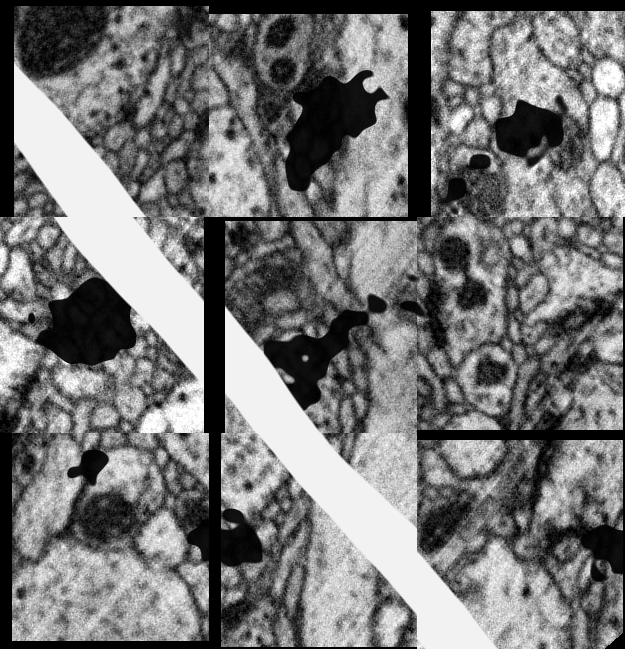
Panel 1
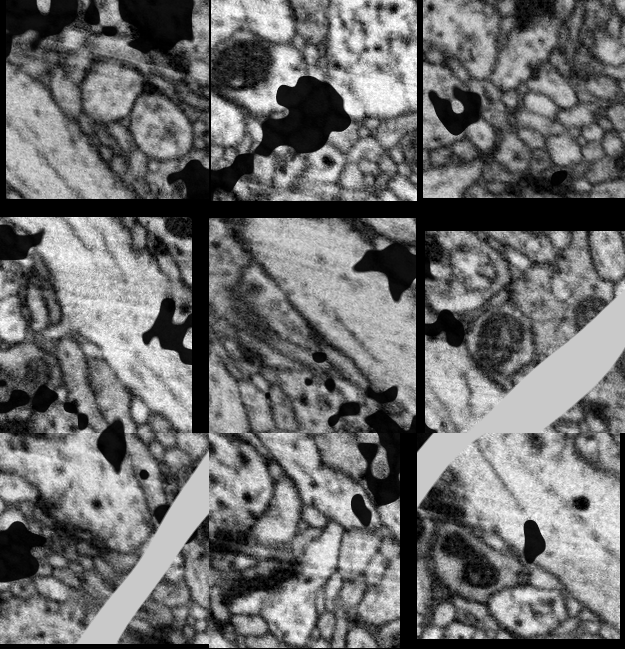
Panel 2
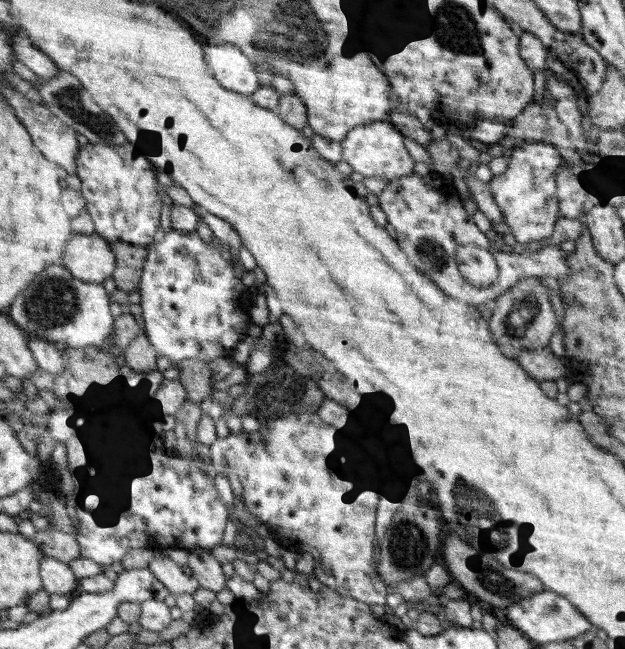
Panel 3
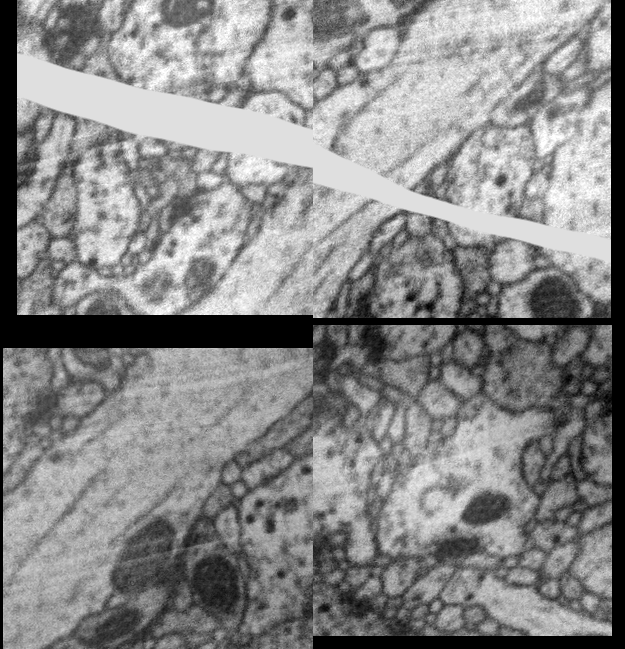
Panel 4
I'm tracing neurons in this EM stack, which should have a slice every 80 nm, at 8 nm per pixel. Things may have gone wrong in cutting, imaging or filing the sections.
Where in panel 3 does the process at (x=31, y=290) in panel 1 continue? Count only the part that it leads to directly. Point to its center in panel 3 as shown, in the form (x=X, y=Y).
(x=169, y=574)

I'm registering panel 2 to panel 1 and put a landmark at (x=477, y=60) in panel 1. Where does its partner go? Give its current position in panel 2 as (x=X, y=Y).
(x=598, y=444)

